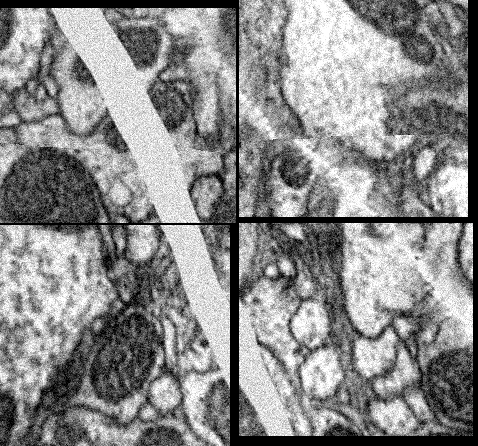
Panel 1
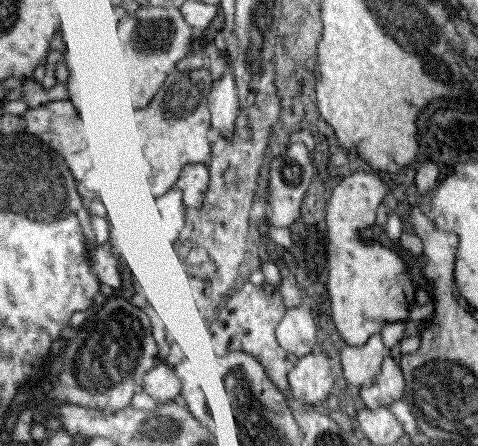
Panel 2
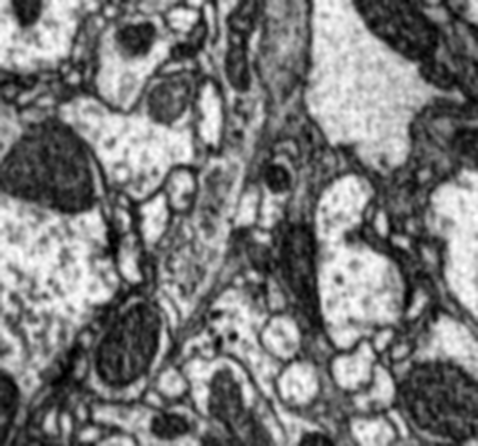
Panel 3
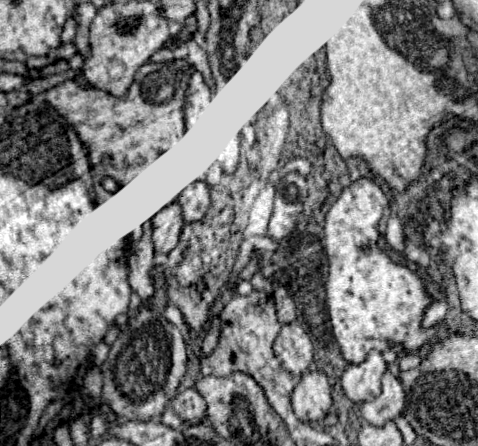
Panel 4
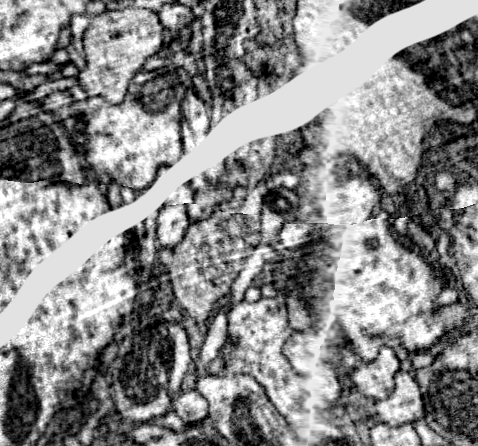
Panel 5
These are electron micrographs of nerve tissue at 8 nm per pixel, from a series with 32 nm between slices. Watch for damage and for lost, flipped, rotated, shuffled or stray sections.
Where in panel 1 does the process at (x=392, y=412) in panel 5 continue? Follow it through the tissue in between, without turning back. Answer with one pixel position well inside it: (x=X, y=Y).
(x=406, y=374)

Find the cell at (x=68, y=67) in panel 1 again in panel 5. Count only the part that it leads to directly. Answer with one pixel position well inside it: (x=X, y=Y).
(x=116, y=45)

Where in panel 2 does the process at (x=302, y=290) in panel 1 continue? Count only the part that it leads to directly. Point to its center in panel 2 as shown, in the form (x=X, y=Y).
(x=291, y=293)

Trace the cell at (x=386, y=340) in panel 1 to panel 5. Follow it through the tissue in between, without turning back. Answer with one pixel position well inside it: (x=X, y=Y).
(x=376, y=381)

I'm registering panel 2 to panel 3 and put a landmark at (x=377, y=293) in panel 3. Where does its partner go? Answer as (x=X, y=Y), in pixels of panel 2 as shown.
(x=389, y=290)

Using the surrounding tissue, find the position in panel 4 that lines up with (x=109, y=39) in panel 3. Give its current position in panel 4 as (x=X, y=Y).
(x=97, y=26)

